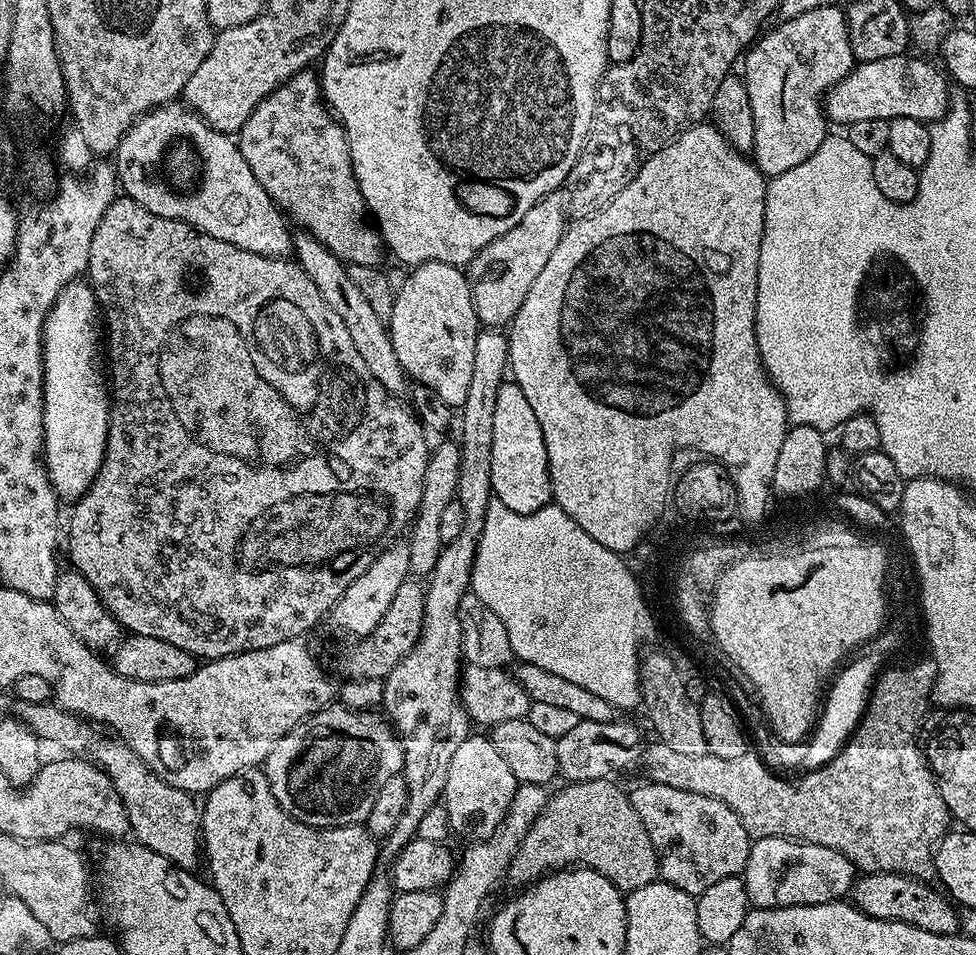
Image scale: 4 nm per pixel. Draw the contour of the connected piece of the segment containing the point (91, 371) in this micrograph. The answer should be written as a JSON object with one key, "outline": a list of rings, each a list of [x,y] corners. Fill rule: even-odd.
{"outline":[[[87,282],[67,284],[44,320],[44,467],[57,497],[75,502],[86,494],[104,461],[110,388],[102,367],[102,313]]]}

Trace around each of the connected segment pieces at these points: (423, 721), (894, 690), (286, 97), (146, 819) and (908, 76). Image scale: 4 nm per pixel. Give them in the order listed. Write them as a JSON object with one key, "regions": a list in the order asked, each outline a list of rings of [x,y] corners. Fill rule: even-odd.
{"regions":[[[[495,328],[477,331],[470,391],[466,393],[466,402],[458,412],[460,469],[456,499],[459,500],[464,515],[462,534],[458,534],[454,542],[445,544],[440,549],[436,569],[426,584],[424,606],[427,611],[418,642],[404,654],[402,662],[398,662],[398,666],[394,666],[394,670],[390,670],[390,674],[383,679],[382,712],[392,725],[404,751],[402,775],[408,797],[406,810],[402,818],[398,818],[398,826],[392,828],[392,833],[386,837],[379,849],[378,856],[381,861],[394,861],[399,852],[416,839],[418,822],[422,822],[426,810],[441,803],[454,750],[458,750],[458,746],[462,746],[462,742],[470,734],[468,712],[460,700],[463,646],[460,599],[469,591],[472,582],[476,543],[480,540],[480,531],[492,496],[490,454],[494,446],[494,402],[498,400],[498,390],[505,384],[509,372],[507,335]]],[[[932,662],[928,664],[912,664],[909,668],[893,668],[888,666],[881,671],[877,681],[870,689],[868,697],[868,707],[865,708],[860,723],[856,725],[856,731],[849,736],[844,747],[839,754],[834,757],[829,764],[824,764],[815,770],[805,771],[801,780],[783,780],[783,775],[777,774],[769,768],[755,751],[749,750],[742,758],[718,758],[717,756],[700,754],[677,754],[675,750],[670,750],[670,746],[659,742],[652,742],[645,747],[642,753],[642,764],[648,767],[648,772],[655,783],[662,786],[674,786],[674,790],[686,790],[690,794],[706,794],[706,798],[718,798],[742,818],[742,826],[746,826],[749,837],[759,838],[762,836],[777,836],[787,840],[798,840],[802,844],[813,844],[814,846],[830,846],[830,850],[838,850],[838,854],[846,854],[850,862],[861,873],[869,872],[897,872],[903,876],[914,876],[917,878],[927,877],[927,872],[933,871],[933,852],[943,839],[945,833],[950,828],[950,813],[942,794],[936,785],[936,779],[932,773],[932,767],[928,764],[927,755],[922,751],[922,744],[916,741],[916,735],[920,732],[920,719],[924,716],[924,711],[930,704],[932,686],[936,679],[936,665]]],[[[305,70],[294,74],[269,96],[264,96],[241,126],[238,143],[246,166],[254,170],[254,178],[258,178],[262,190],[270,194],[277,208],[293,225],[297,224],[297,229],[309,232],[314,239],[322,242],[322,246],[326,246],[330,254],[347,265],[377,266],[381,263],[380,259],[386,256],[386,249],[380,238],[380,229],[370,219],[369,210],[364,205],[344,128],[324,103],[320,78],[315,71]]],[[[112,740],[110,744],[99,743],[93,747],[90,752],[91,759],[99,764],[105,772],[108,773],[110,782],[114,786],[114,790],[118,790],[118,798],[122,798],[122,806],[126,808],[126,818],[128,819],[128,827],[131,835],[134,837],[135,843],[144,844],[150,850],[154,850],[154,854],[162,854],[162,858],[166,858],[170,863],[176,865],[177,868],[195,869],[195,864],[202,860],[202,829],[200,826],[201,809],[198,807],[189,793],[178,790],[178,786],[174,786],[171,779],[159,776],[144,760],[138,758],[134,754],[132,748],[126,746],[123,741]]],[[[913,54],[894,58],[874,58],[874,62],[859,61],[834,87],[828,89],[822,103],[833,125],[847,126],[869,118],[918,118],[935,122],[948,111],[949,81],[935,63],[927,64]]]]}

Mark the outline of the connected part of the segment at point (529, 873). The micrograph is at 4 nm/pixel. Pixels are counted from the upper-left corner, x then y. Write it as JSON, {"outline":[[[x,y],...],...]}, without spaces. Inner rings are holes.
{"outline":[[[612,778],[578,780],[565,783],[565,788],[558,789],[556,793],[553,791],[542,814],[538,814],[534,826],[530,826],[526,838],[514,854],[512,865],[506,873],[507,879],[512,879],[519,886],[531,886],[545,873],[577,867],[601,872],[625,894],[654,883],[660,870],[660,855],[656,853],[654,842],[650,842],[650,834],[646,834],[646,826],[642,826],[642,818],[638,818],[638,810],[634,810],[629,793],[623,792],[616,782]]]}

